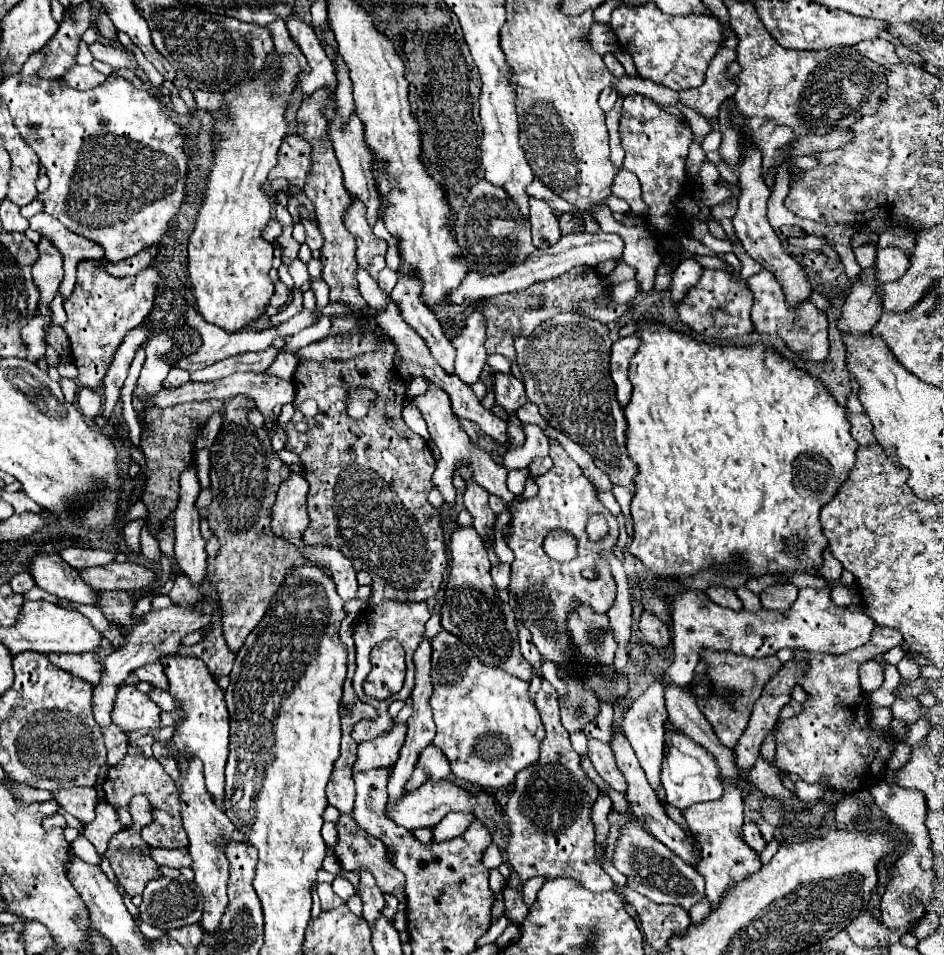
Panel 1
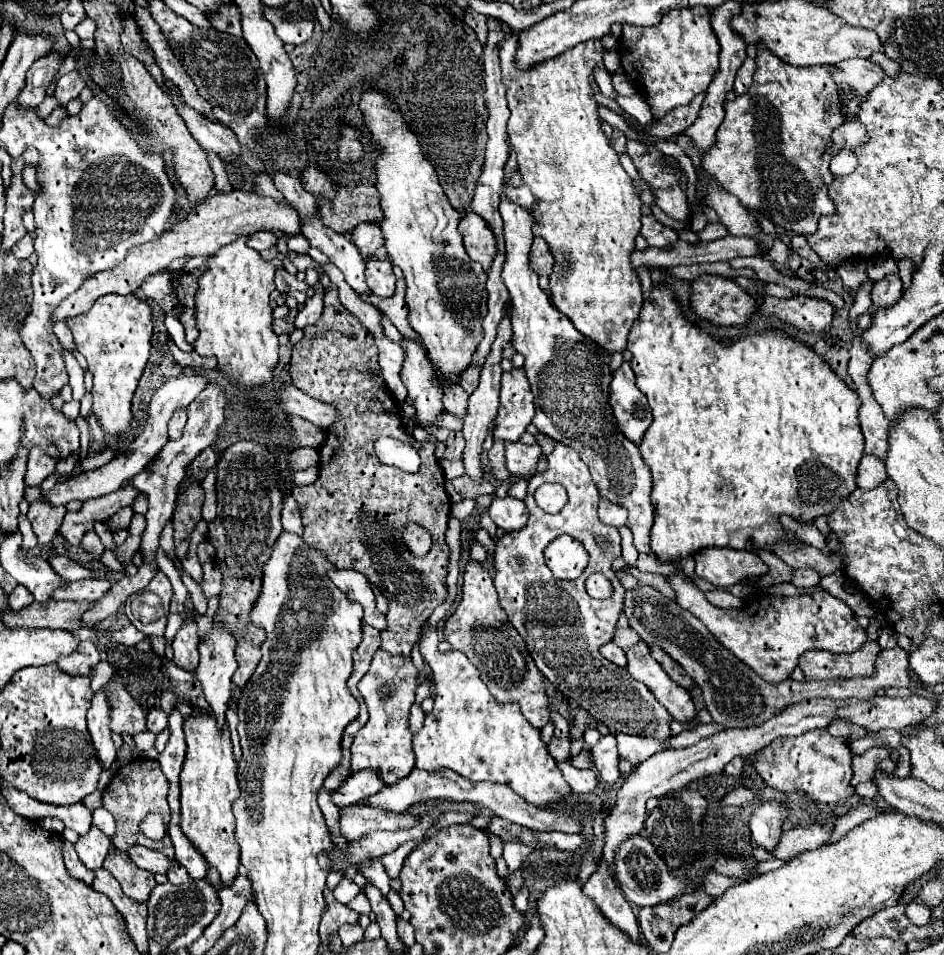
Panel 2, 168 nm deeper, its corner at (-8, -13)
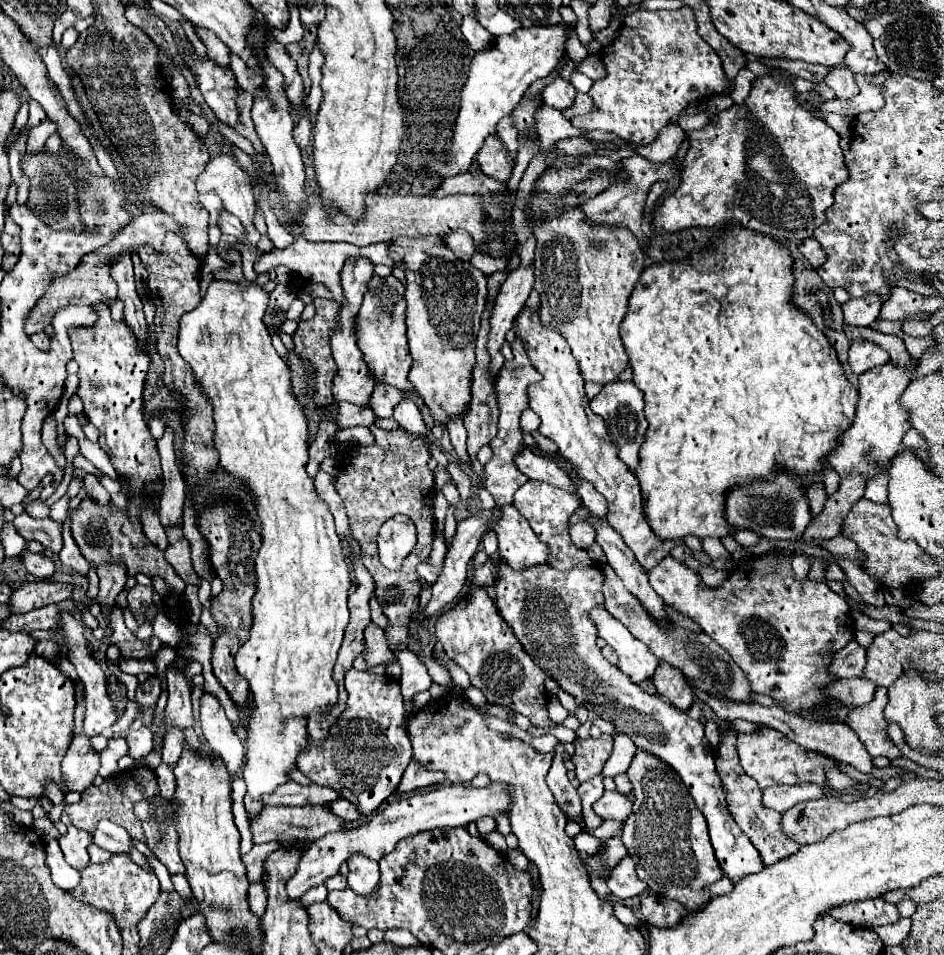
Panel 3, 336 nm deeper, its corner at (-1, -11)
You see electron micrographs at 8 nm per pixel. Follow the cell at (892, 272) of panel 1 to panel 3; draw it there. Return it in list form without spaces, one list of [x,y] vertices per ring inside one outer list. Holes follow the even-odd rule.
[[[863,295],[859,299],[849,299],[847,303],[843,303],[845,323],[869,327],[879,317],[881,305],[881,295]]]

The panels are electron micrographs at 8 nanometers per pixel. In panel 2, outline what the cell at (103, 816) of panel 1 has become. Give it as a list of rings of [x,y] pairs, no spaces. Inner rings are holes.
[[[92,827],[86,835],[82,835],[76,841],[74,847],[76,847],[76,853],[78,853],[80,861],[88,869],[100,869],[102,863],[104,863],[104,857],[108,855],[110,839],[98,827]]]

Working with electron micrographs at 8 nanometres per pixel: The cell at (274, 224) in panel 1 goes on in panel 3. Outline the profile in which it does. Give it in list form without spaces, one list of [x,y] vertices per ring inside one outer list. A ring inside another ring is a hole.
[[[221,211],[221,215],[219,215],[219,223],[221,223],[221,233],[225,233],[225,235],[233,235],[235,239],[243,239],[245,237],[245,227],[241,225],[241,221],[235,217],[235,215],[231,215],[231,213],[227,213],[227,211]]]

